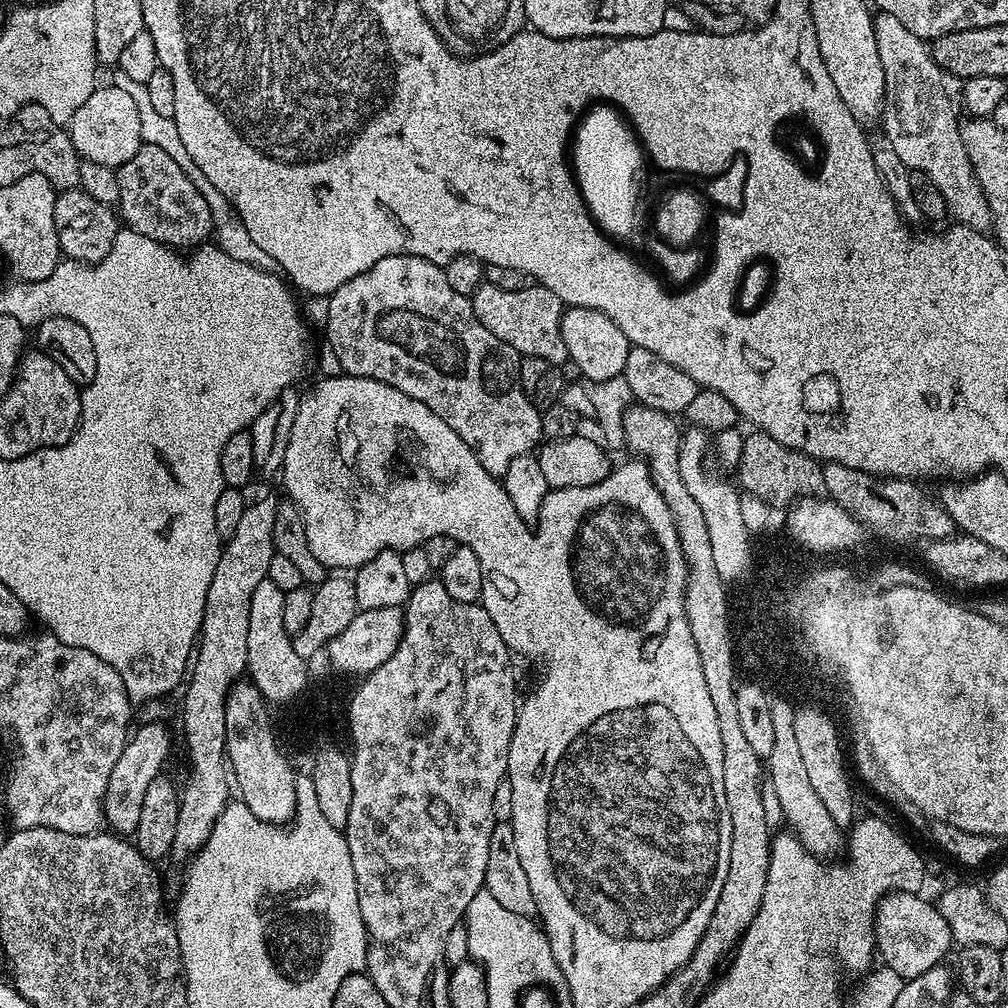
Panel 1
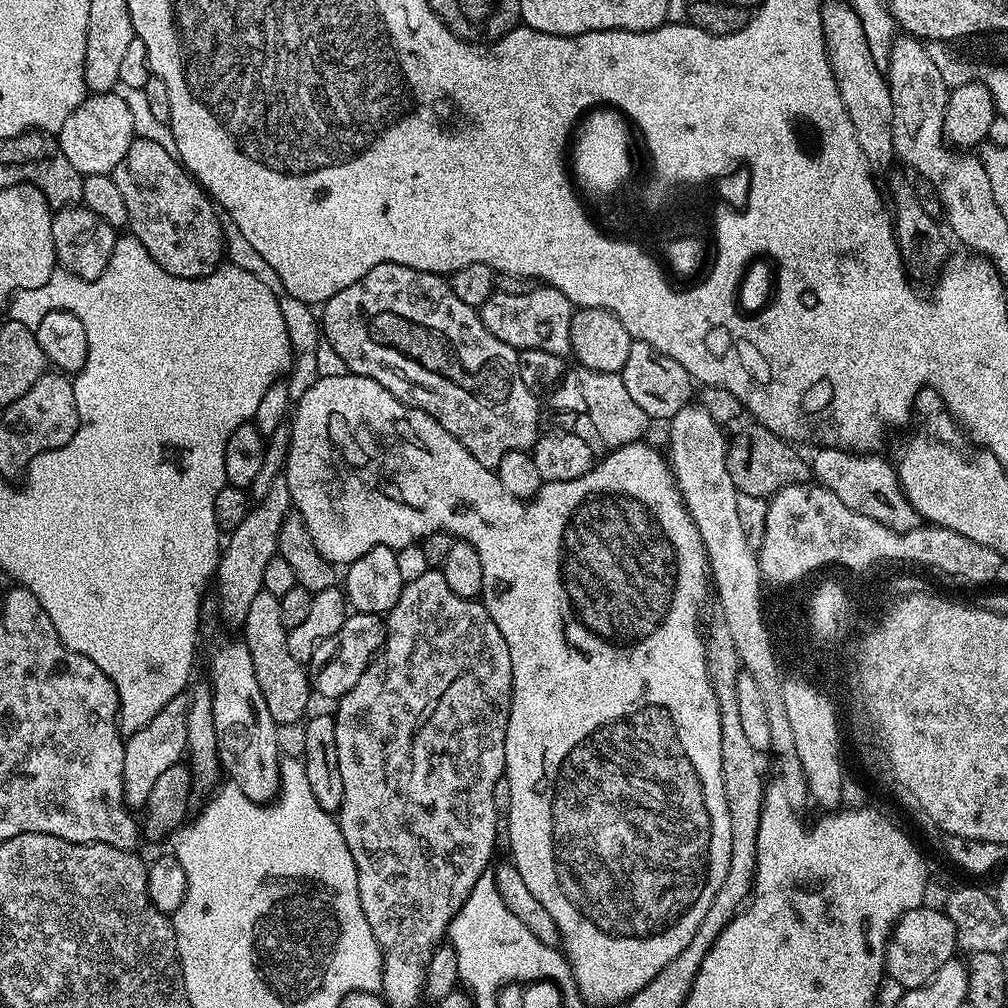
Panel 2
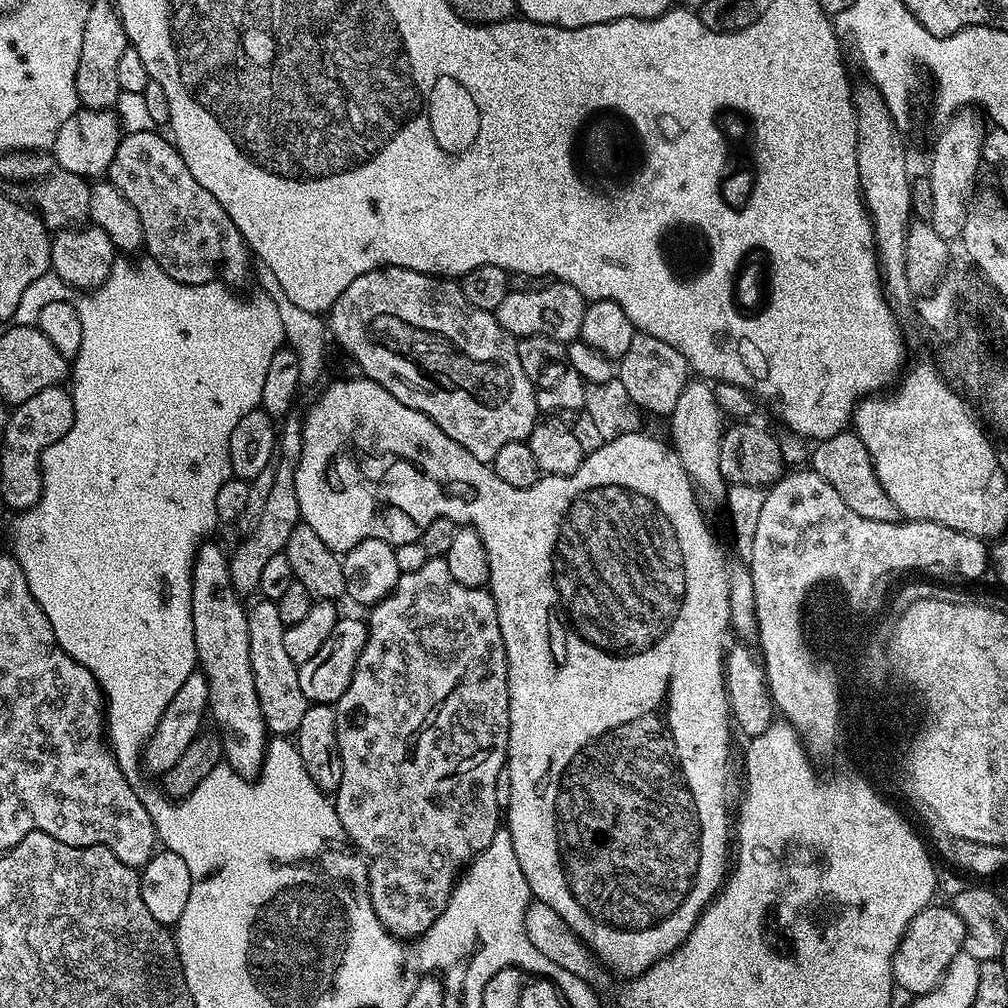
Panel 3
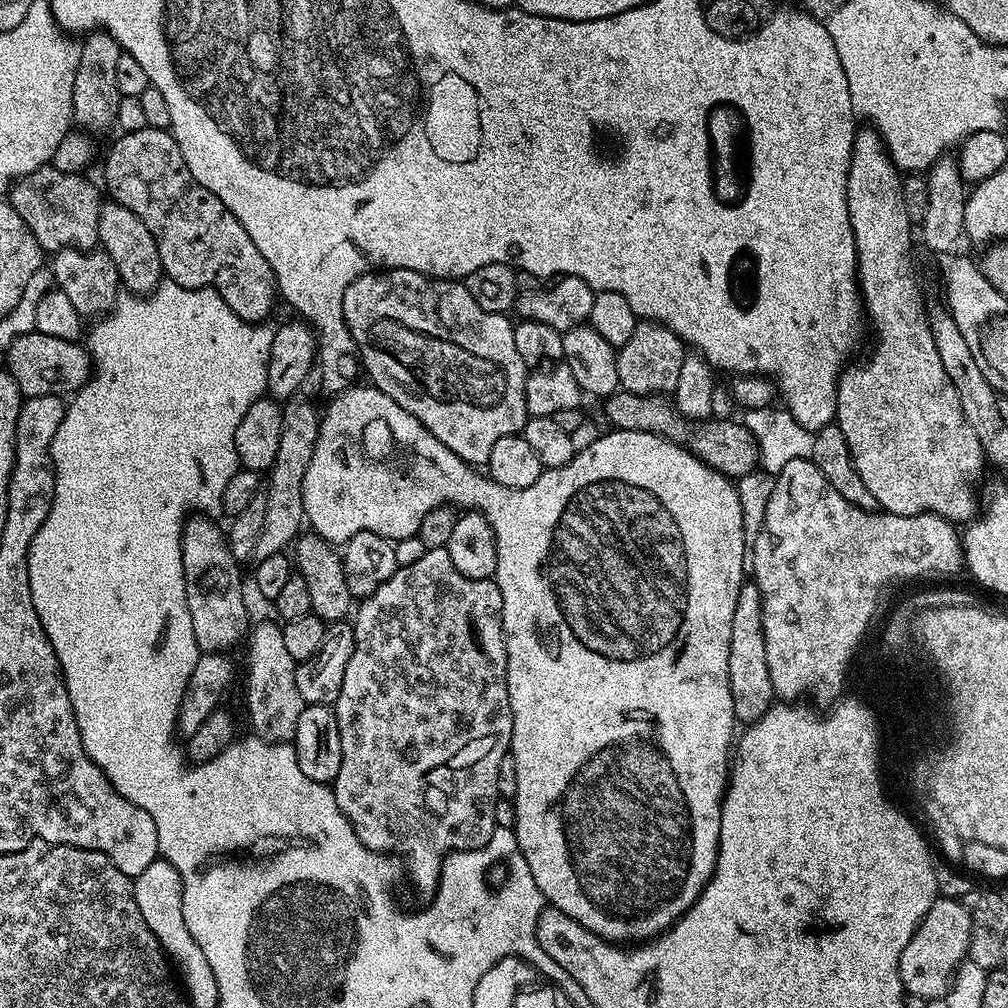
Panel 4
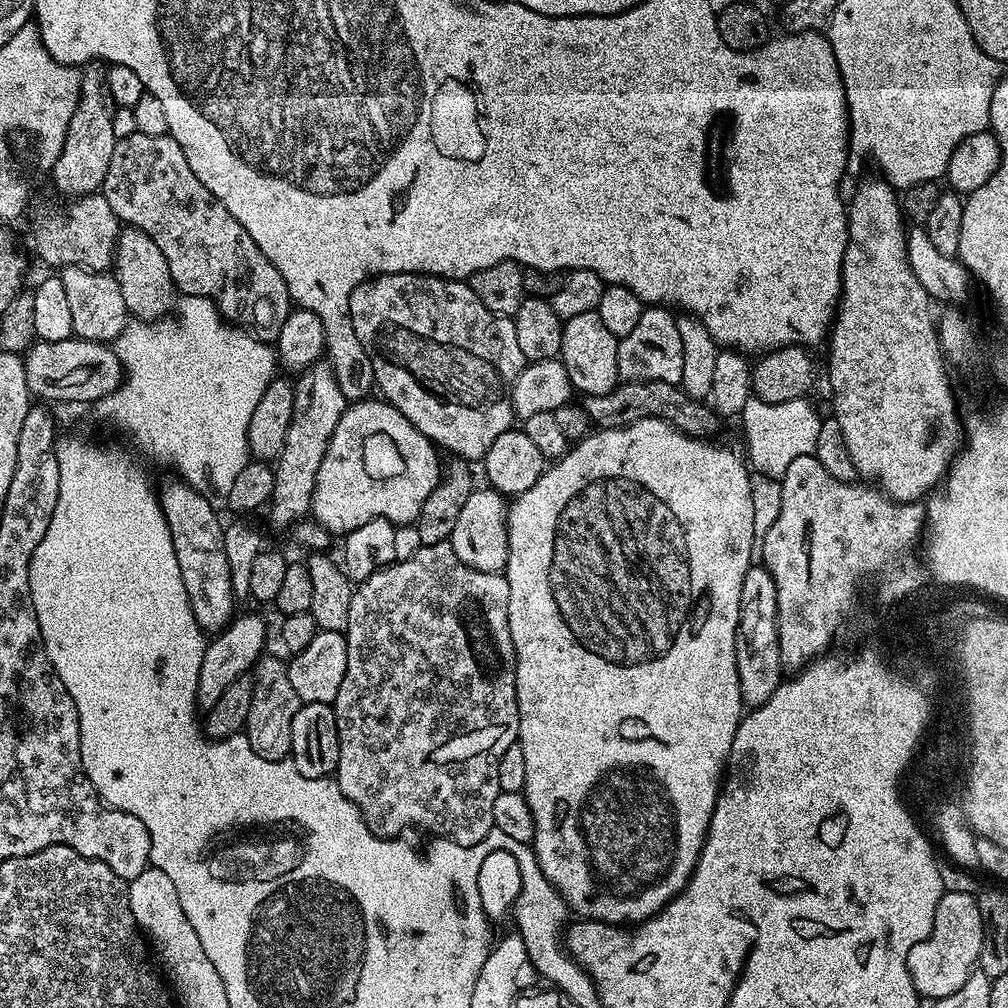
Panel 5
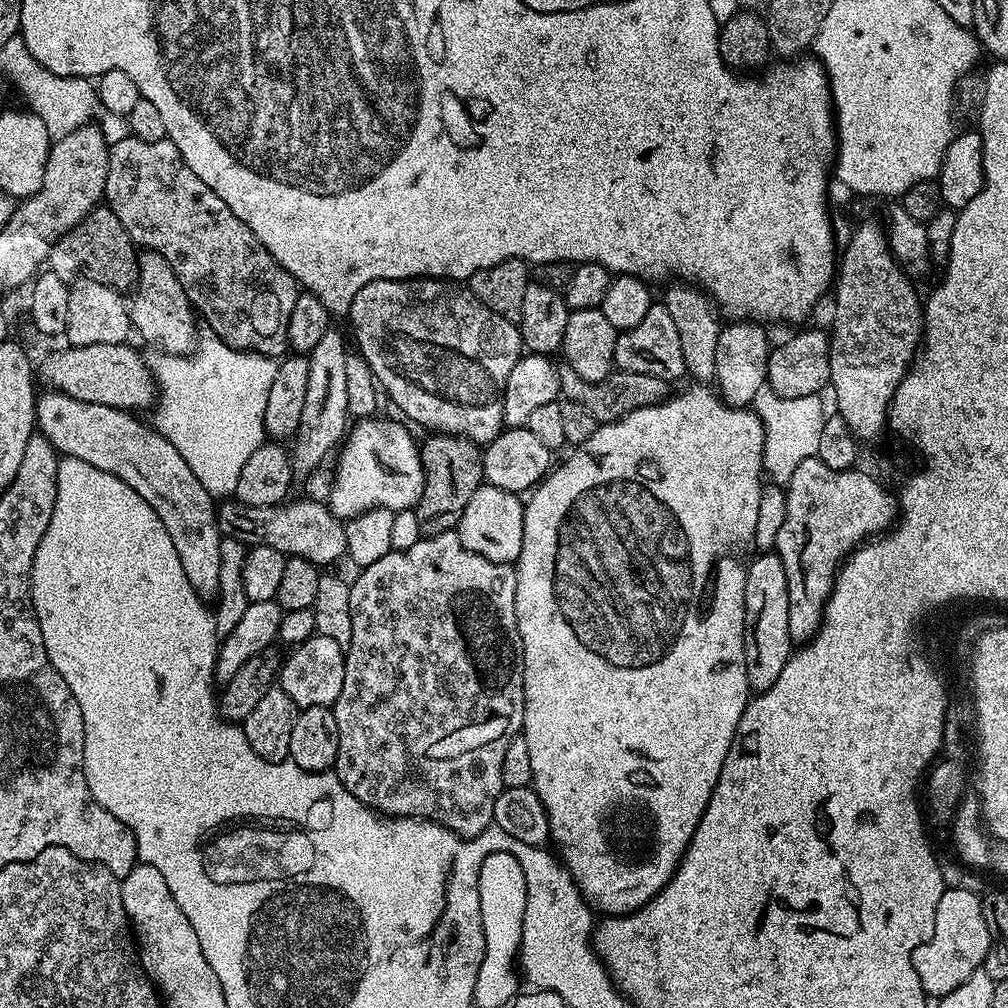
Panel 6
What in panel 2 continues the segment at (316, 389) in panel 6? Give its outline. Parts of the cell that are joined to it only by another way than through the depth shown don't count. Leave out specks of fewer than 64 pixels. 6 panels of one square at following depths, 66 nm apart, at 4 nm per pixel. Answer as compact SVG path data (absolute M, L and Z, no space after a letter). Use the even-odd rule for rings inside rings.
M280 475L274 478L266 498L255 501L249 507L244 521L227 537L214 575L214 585L220 591L220 616L226 623L243 625L246 614L250 614L254 598L264 591L262 573L266 571L270 558L278 555L278 530L282 530L282 522L291 511L293 507L288 483L284 475Z

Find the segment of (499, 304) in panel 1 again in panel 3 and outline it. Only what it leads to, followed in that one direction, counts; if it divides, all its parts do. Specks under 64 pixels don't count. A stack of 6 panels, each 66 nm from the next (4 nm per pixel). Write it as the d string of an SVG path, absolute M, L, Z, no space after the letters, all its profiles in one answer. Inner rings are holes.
M552 282L549 288L533 286L530 289L515 292L510 290L494 313L496 321L514 338L521 336L545 336L565 346L571 344L582 330L582 314L586 301L582 293L574 286Z

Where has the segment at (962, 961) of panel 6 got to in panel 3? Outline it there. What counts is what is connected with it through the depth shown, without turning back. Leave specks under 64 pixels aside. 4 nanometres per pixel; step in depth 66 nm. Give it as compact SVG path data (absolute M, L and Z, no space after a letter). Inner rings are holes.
M933 902L923 908L910 922L906 934L900 939L898 950L892 963L892 979L897 989L910 990L913 997L926 994L940 985L940 979L946 974L950 962L964 947L964 927L962 918L951 908L944 908L939 902Z

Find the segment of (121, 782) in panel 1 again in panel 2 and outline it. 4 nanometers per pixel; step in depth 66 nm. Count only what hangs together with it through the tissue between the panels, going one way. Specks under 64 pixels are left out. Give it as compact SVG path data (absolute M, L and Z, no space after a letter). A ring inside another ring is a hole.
M177 691L176 696L170 698L170 702L166 702L166 706L162 706L162 710L158 710L158 714L154 714L154 718L150 718L150 722L146 722L146 726L142 726L137 732L131 733L131 735L125 739L122 774L124 775L124 802L128 805L129 809L143 809L150 798L150 790L154 786L154 782L162 775L162 770L166 770L170 766L181 763L181 761L185 759L188 751L186 714L190 710L188 697L189 693L187 691Z

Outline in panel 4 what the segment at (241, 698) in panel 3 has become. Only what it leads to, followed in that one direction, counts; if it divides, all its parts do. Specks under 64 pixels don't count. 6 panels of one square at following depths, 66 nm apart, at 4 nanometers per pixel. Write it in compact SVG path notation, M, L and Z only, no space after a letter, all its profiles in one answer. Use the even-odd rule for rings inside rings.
M196 514L185 519L184 530L180 534L182 550L182 570L186 582L186 606L190 610L190 622L194 625L194 642L198 642L201 653L227 653L236 643L245 639L249 631L248 604L244 601L244 584L240 581L241 565L232 557L228 549L228 537L223 527L215 524L215 519L204 514Z

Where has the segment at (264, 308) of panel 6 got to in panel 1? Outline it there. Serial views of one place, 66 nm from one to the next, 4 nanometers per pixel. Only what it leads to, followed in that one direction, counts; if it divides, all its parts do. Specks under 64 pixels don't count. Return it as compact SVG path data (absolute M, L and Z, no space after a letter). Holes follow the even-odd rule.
M143 143L134 158L116 173L120 200L118 216L127 227L173 250L192 250L213 235L210 207L178 163L158 146Z

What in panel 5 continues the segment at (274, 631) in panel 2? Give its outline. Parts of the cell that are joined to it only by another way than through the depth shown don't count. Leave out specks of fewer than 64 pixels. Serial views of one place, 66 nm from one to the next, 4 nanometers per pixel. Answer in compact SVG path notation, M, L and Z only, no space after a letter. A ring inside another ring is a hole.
M261 655L254 669L254 702L250 706L246 735L250 746L262 758L286 760L292 751L294 714L298 714L302 701L298 694L294 694L294 686L290 686L287 663L276 656L268 655Z

